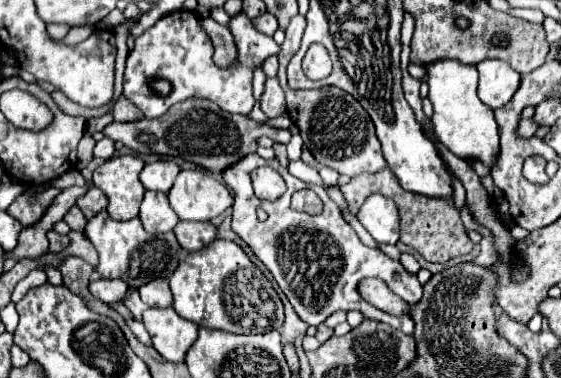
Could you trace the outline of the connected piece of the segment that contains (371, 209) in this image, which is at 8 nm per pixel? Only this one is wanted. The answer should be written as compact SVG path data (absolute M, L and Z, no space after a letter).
M372 194L364 200L358 210L360 224L372 234L376 242L396 244L398 242L398 210L382 194Z

